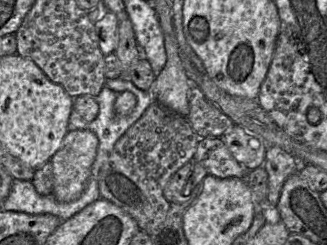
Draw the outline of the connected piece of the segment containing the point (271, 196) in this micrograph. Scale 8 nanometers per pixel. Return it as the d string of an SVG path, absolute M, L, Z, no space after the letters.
M268 145L264 167L268 173L267 200L271 205L276 205L277 208L284 183L297 172L297 159L280 147Z

